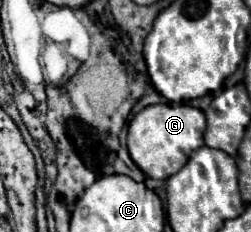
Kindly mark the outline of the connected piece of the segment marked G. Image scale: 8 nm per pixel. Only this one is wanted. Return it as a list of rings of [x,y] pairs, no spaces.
[[[184,103],[153,104],[137,112],[129,122],[127,148],[133,162],[145,172],[145,176],[165,180],[185,166],[193,150],[203,146],[203,134],[205,134],[203,110]]]

